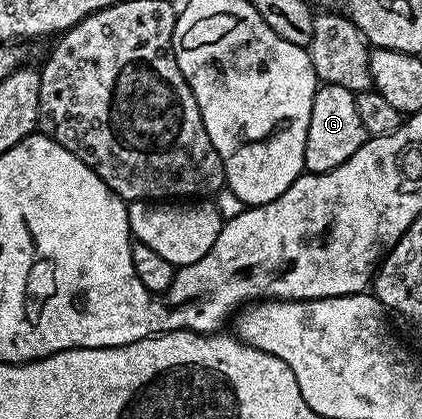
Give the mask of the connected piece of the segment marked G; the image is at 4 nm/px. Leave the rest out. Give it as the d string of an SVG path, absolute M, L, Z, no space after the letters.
M318 84L311 103L311 123L305 127L305 169L311 173L331 171L351 159L366 139L355 94L347 87Z

